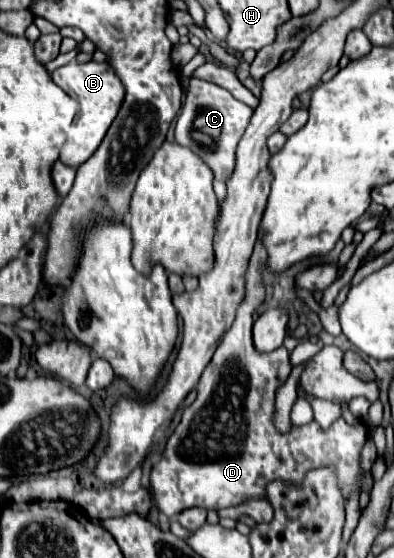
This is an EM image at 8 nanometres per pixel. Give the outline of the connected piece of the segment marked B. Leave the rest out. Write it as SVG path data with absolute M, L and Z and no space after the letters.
M71 61L71 63L55 69L51 73L51 77L67 95L75 97L79 101L79 107L81 107L77 119L73 121L73 125L67 133L67 141L65 141L61 155L59 155L59 159L65 165L79 167L83 161L87 161L95 153L95 149L103 141L103 135L107 133L109 125L113 123L113 119L121 107L125 89L119 83L117 75L111 71L109 63L97 63L97 61L89 61L89 63Z

